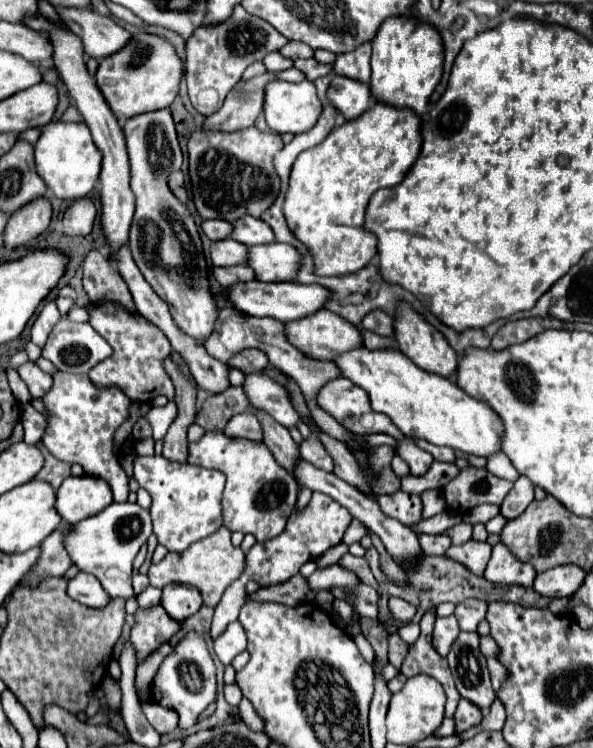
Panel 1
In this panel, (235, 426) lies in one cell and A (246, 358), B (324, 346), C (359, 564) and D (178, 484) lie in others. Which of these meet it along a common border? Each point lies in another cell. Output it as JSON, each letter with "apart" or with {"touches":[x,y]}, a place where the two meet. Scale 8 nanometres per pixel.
{"A":"apart","B":"apart","C":"apart","D":"apart"}

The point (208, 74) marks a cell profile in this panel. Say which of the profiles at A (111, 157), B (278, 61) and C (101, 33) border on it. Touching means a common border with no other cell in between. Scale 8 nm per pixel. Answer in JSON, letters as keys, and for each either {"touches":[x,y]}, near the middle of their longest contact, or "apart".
{"A":"apart","B":{"touches":[269,54]},"C":"apart"}

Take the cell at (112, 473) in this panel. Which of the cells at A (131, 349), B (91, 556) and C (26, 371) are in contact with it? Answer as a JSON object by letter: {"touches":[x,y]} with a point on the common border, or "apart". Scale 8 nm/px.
{"A":{"touches":[110,386]},"B":{"touches":[119,502]},"C":{"touches":[50,387]}}

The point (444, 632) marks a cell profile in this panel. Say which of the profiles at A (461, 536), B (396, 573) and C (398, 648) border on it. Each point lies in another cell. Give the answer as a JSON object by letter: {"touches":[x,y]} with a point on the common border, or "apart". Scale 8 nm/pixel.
{"A":"apart","B":"apart","C":"apart"}

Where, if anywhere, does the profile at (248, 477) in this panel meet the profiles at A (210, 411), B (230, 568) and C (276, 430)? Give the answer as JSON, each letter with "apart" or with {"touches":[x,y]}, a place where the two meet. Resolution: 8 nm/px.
{"A":{"touches":[214,429]},"B":{"touches":[227,528]},"C":{"touches":[275,458]}}

